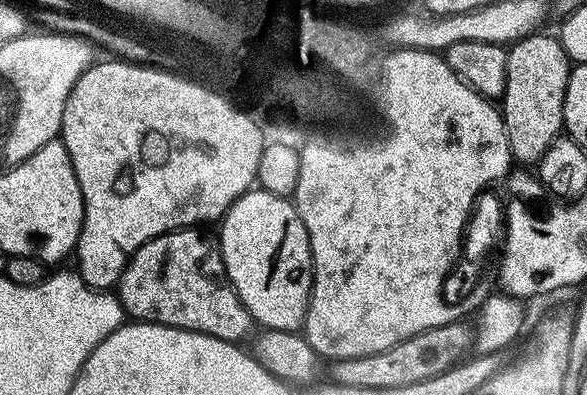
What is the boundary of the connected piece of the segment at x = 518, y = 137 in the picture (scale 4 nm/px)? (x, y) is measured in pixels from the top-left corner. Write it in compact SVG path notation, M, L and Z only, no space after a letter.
M545 31L530 33L520 41L512 42L507 49L507 79L505 94L499 99L501 118L505 120L505 130L509 140L509 151L514 162L522 161L522 166L533 167L547 151L552 141L562 132L565 124L565 92L569 82L568 72L557 64L568 66L570 59L563 51L560 40L556 36L548 37Z

